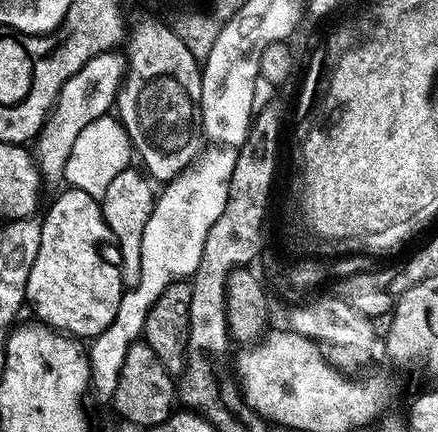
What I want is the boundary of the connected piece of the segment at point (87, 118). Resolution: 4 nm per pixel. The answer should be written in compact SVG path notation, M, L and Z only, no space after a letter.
M118 50L90 58L76 74L62 86L53 109L34 144L34 152L43 177L63 177L70 150L82 132L98 117L107 115L114 107L127 77L127 57Z

